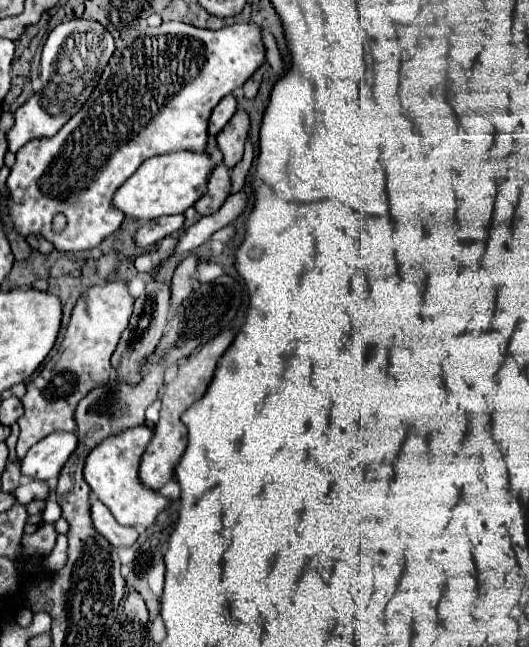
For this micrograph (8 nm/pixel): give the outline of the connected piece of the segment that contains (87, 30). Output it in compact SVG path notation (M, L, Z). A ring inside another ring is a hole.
M71 19L57 25L51 31L41 55L43 89L15 111L15 125L7 135L9 151L17 153L27 141L35 137L55 135L85 105L85 101L97 87L101 71L107 67L113 51L113 35L105 27L101 27L99 21Z

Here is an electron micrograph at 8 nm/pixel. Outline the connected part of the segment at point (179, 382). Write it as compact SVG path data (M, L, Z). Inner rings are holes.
M225 329L221 331L215 339L211 339L207 345L203 345L201 349L197 349L195 353L189 355L189 359L179 367L179 373L177 377L167 383L167 391L165 395L161 397L161 419L159 423L155 425L155 437L151 439L147 451L145 451L145 457L141 459L141 467L139 467L139 477L141 481L151 487L151 489L161 489L167 481L173 479L175 475L175 467L187 447L187 427L181 423L181 415L197 401L201 399L201 395L205 395L211 379L213 379L213 373L217 369L217 361L219 357L227 351L227 347L233 343L235 339L235 331L233 329Z

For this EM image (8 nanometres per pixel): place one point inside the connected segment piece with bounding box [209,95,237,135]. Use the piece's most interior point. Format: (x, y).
(227, 106)

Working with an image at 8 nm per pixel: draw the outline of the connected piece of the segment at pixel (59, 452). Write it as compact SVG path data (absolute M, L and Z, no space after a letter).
M57 431L47 435L27 451L27 457L21 461L21 473L39 481L57 479L61 467L71 457L77 443L77 433Z

